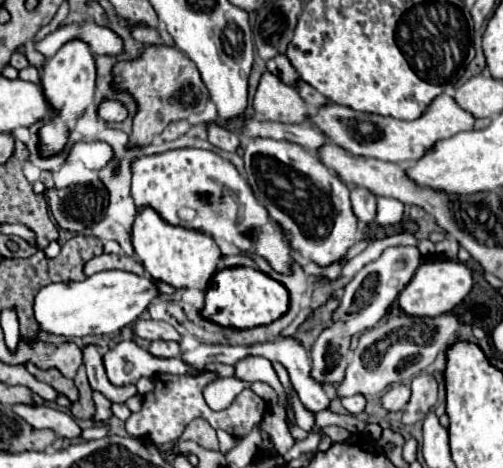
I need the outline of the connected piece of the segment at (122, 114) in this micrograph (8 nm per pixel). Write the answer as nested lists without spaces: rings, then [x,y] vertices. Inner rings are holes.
[[[105,100],[99,108],[99,116],[105,120],[105,122],[123,122],[127,118],[127,110],[121,102],[117,100]]]

